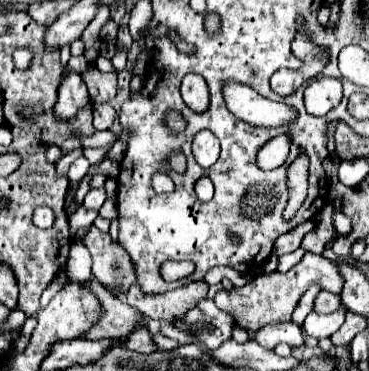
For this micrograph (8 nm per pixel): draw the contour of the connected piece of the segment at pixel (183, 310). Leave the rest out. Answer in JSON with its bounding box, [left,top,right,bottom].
[128,281,208,321]

